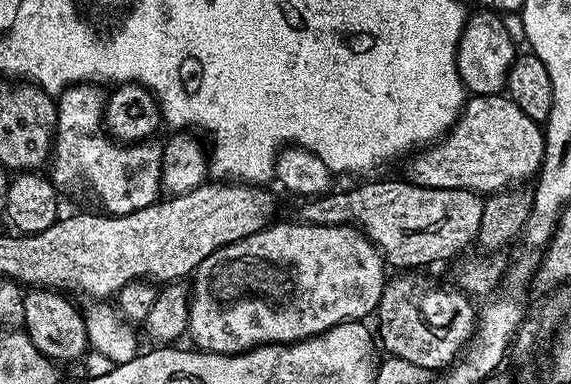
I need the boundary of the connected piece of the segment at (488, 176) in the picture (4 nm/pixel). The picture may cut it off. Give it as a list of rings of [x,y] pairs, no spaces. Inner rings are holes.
[[[507,94],[473,95],[461,108],[455,124],[439,140],[417,151],[412,158],[406,176],[418,186],[470,190],[481,194],[503,192],[506,188],[528,182],[528,179],[531,181],[539,173],[540,163],[544,160],[544,128],[537,120],[530,118],[530,114],[523,112]]]

